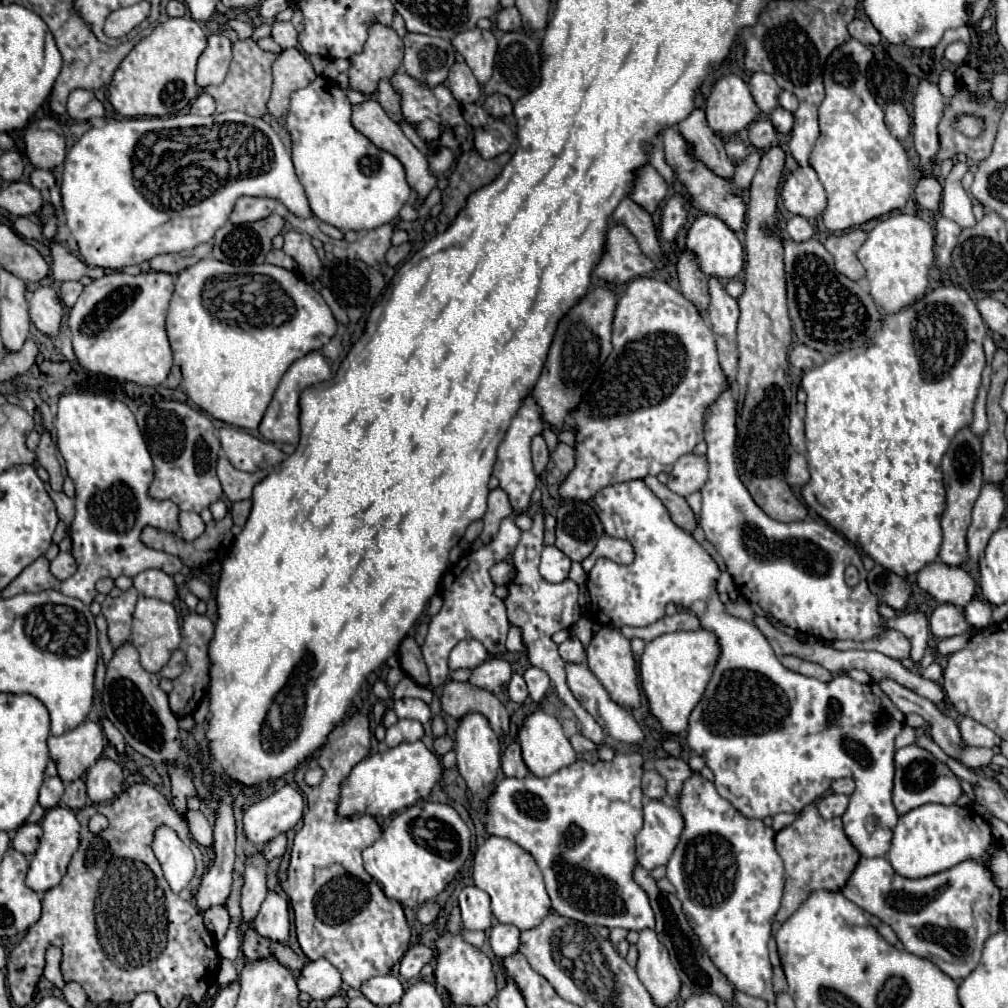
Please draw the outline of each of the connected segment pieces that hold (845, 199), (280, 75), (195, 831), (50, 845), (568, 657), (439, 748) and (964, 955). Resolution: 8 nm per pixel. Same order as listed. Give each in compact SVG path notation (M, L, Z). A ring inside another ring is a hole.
M851 38L831 52L823 72L825 100L819 106L821 136L811 152L809 164L827 192L823 222L831 232L843 232L849 226L859 226L891 210L901 210L911 194L913 172L907 152L889 134L883 120L885 114L867 88L871 58L873 52Z
M285 48L273 62L273 94L267 102L267 110L281 118L289 110L291 92L305 88L317 78L313 66L297 48Z
M187 810L185 818L187 818L187 824L189 824L189 830L191 830L193 838L201 846L211 848L213 846L213 830L211 830L211 824L205 818L205 814L201 810Z
M55 806L55 808L47 810L41 826L43 826L43 838L41 838L37 852L33 854L33 860L31 860L29 872L27 872L27 886L31 890L35 890L37 894L47 892L49 888L53 888L61 882L71 856L79 848L79 822L71 808Z
M567 638L565 642L561 642L559 654L565 662L575 662L575 664L583 662L583 658L585 658L585 650L583 650L579 638Z
M441 736L441 738L437 738L437 740L433 742L433 748L435 748L435 754L437 754L437 756L447 754L449 750L453 750L453 746L455 746L455 742L453 742L449 736Z
M861 858L841 892L859 908L889 924L907 952L935 962L955 982L961 982L979 964L973 956L975 950L965 948L973 946L977 938L977 922L985 930L991 918L1001 918L1001 894L991 880L985 858L981 862L965 860L945 872L917 880L895 874L885 858Z

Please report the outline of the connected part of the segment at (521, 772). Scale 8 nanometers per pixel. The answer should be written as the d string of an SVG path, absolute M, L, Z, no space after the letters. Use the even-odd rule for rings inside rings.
M511 742L503 756L501 756L501 770L505 776L513 776L513 778L525 778L529 774L527 766L523 764L523 758L521 758L521 746L519 742Z

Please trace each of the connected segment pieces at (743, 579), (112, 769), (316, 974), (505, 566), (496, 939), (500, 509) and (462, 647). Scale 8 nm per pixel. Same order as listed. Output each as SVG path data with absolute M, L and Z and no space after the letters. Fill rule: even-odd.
M729 386L715 400L711 410L707 410L705 418L705 442L707 442L707 462L709 462L709 480L705 482L703 510L701 510L701 528L705 530L705 538L713 544L713 548L723 556L729 574L735 580L737 590L749 602L759 604L767 614L771 614L783 626L789 626L801 634L809 634L821 640L857 640L865 642L867 638L877 638L883 632L883 618L877 612L877 598L871 594L867 586L867 572L861 562L861 554L853 542L835 532L831 526L817 520L799 520L799 522L779 522L769 518L751 498L747 488L737 476L735 470L735 398ZM853 564L861 574L861 582L855 588L849 588L843 580L845 568Z
M99 758L85 776L87 796L91 802L109 802L123 792L123 770L109 758Z
M325 958L307 962L297 978L297 988L299 992L307 992L313 1000L327 1000L341 990L339 970Z
M499 562L491 568L491 578L495 584L507 584L507 582L511 582L513 576L515 576L515 570L509 562Z
M497 924L491 928L491 936L489 936L489 942L491 942L491 948L495 952L497 958L507 958L511 954L517 954L519 952L519 930L515 926L509 926L509 924Z
M501 488L491 490L489 500L487 500L487 512L483 516L483 532L481 532L483 544L489 544L495 538L501 520L507 518L511 512L513 512L513 508L511 508L509 496Z
M467 638L461 640L449 654L449 668L451 670L459 670L459 668L475 668L481 662L487 660L487 650L485 646L475 640L475 638Z

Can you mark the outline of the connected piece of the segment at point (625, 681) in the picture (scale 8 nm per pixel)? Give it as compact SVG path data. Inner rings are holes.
M603 626L597 634L593 634L593 640L587 648L587 664L589 664L589 670L595 674L595 678L605 686L613 702L625 708L639 708L641 692L637 686L637 666L633 660L629 640L623 638L623 634L619 634L617 628Z

